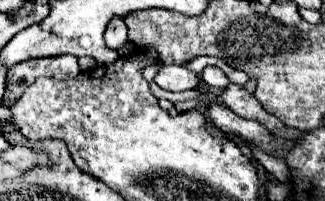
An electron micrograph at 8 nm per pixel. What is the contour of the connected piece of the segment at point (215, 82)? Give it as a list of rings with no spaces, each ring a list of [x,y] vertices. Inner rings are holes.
[[[207,66],[205,70],[203,70],[203,74],[201,74],[201,78],[203,78],[203,82],[207,84],[207,86],[211,86],[211,88],[225,88],[227,86],[227,74],[221,70],[221,68],[217,68],[217,66]]]

